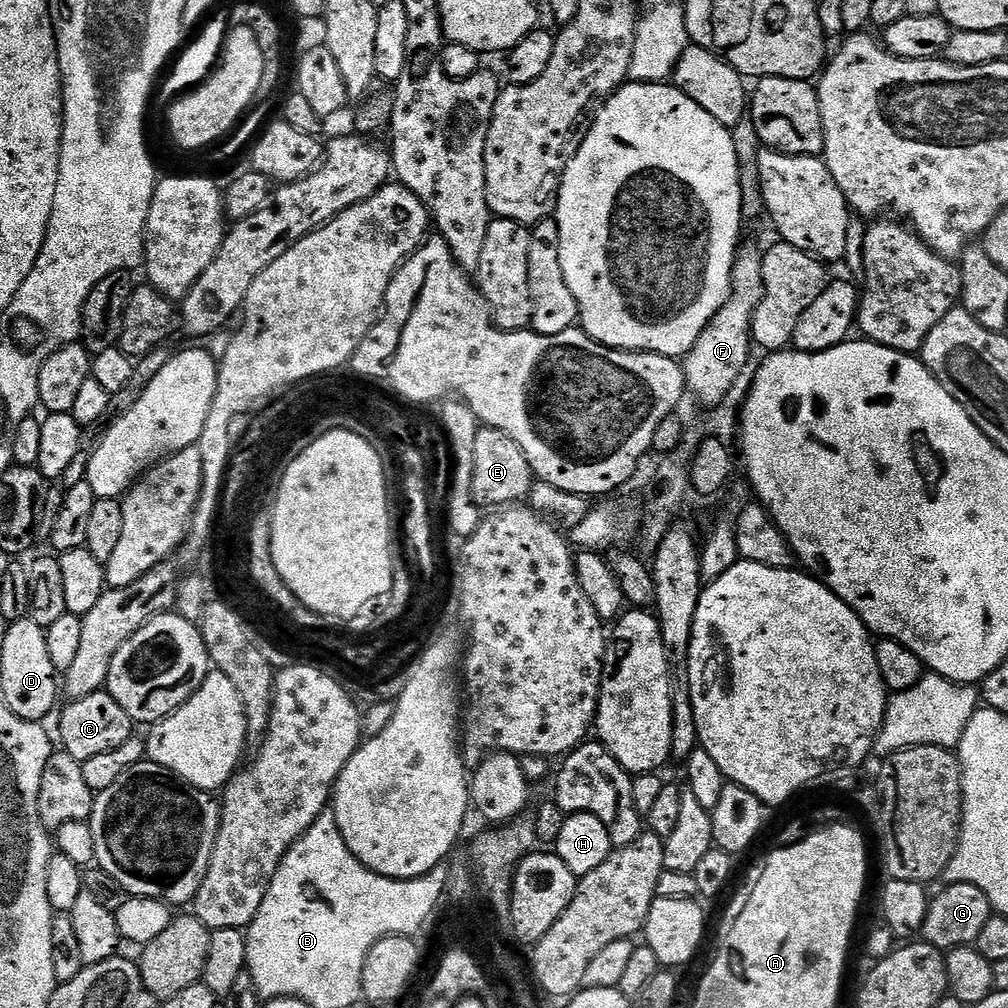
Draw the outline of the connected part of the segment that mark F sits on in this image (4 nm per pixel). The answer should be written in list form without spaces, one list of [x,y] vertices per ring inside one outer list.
[[[745,243],[736,253],[732,267],[732,292],[728,301],[714,314],[712,321],[702,330],[698,342],[683,357],[684,383],[687,391],[701,405],[715,406],[727,401],[732,395],[732,387],[740,380],[744,367],[748,364],[748,351],[753,351],[752,319],[764,297],[764,257],[762,248]]]

